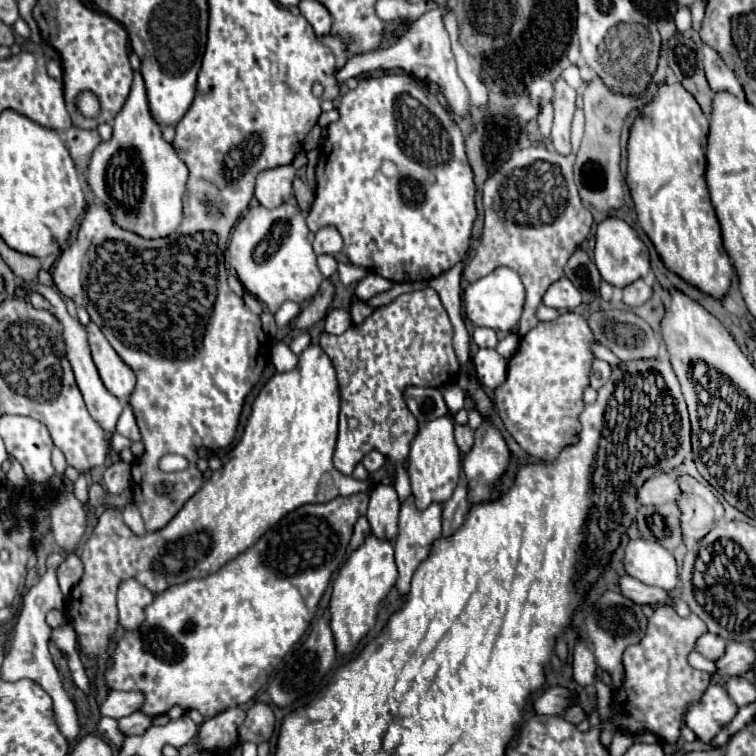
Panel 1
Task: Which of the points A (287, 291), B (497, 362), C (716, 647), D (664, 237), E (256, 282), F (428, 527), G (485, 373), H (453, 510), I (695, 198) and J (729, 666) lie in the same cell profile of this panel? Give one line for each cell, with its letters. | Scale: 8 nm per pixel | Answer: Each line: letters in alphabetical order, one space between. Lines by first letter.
A E
B G
C
D I
F
H
J

